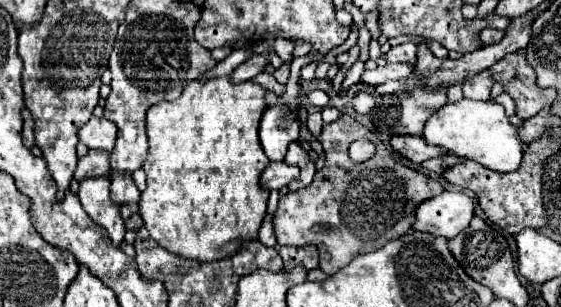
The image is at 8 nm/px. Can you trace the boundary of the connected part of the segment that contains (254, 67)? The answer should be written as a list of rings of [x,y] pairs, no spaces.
[[[254,55],[252,59],[248,59],[246,63],[238,65],[238,67],[230,73],[230,81],[234,81],[234,83],[236,83],[236,79],[238,79],[238,83],[240,83],[240,81],[248,81],[248,79],[256,77],[256,75],[262,71],[264,65],[268,65],[266,55]]]

